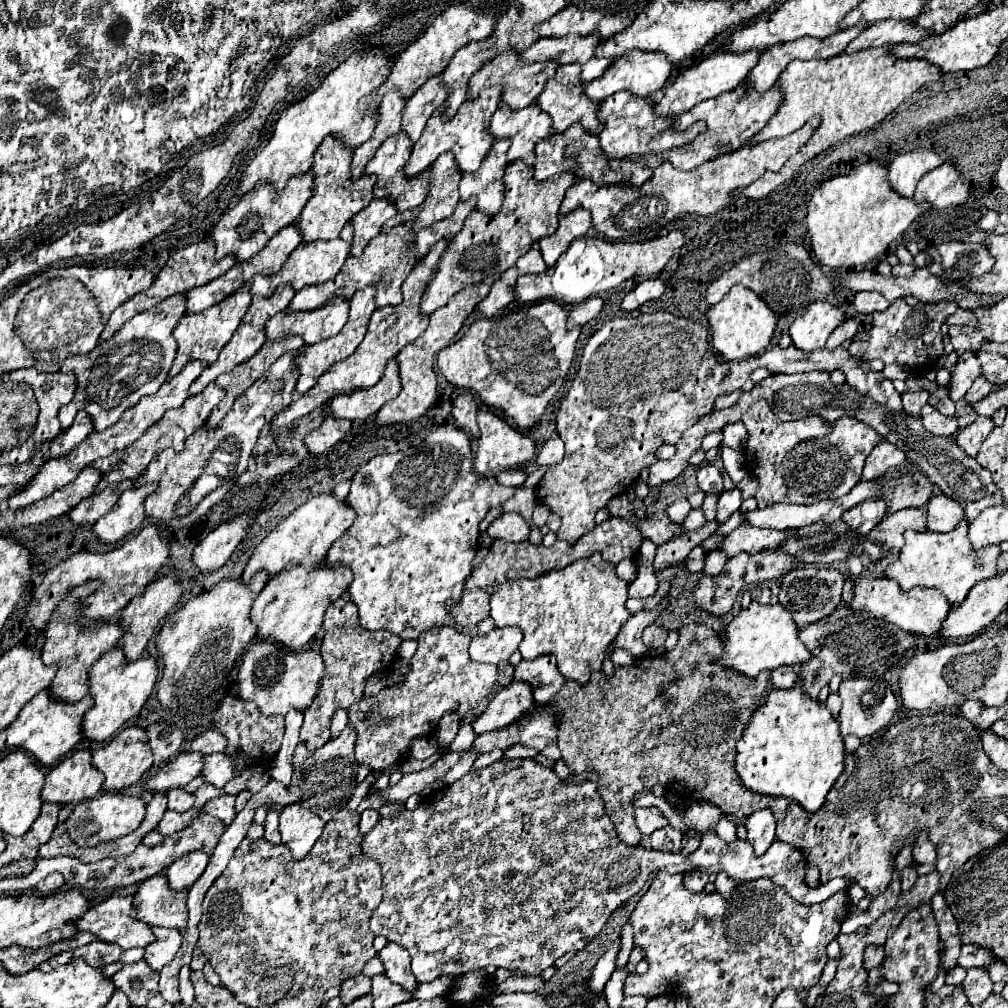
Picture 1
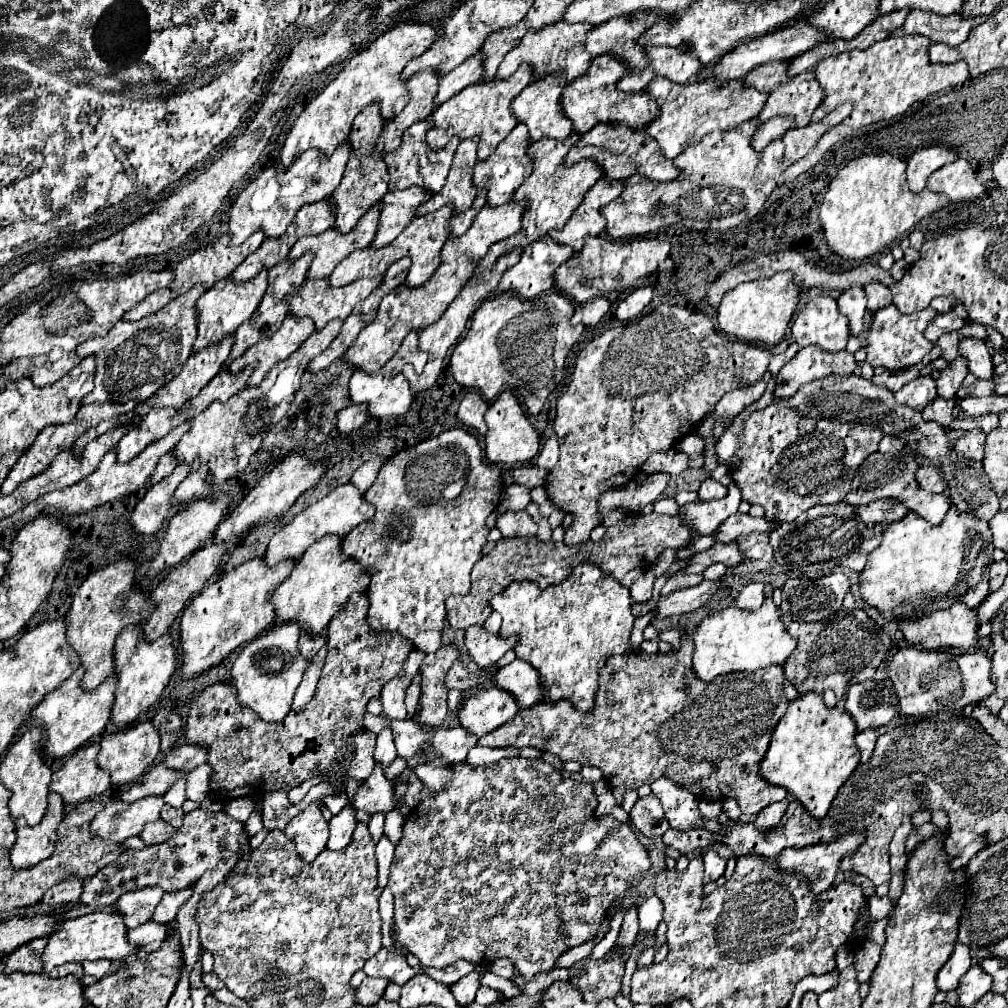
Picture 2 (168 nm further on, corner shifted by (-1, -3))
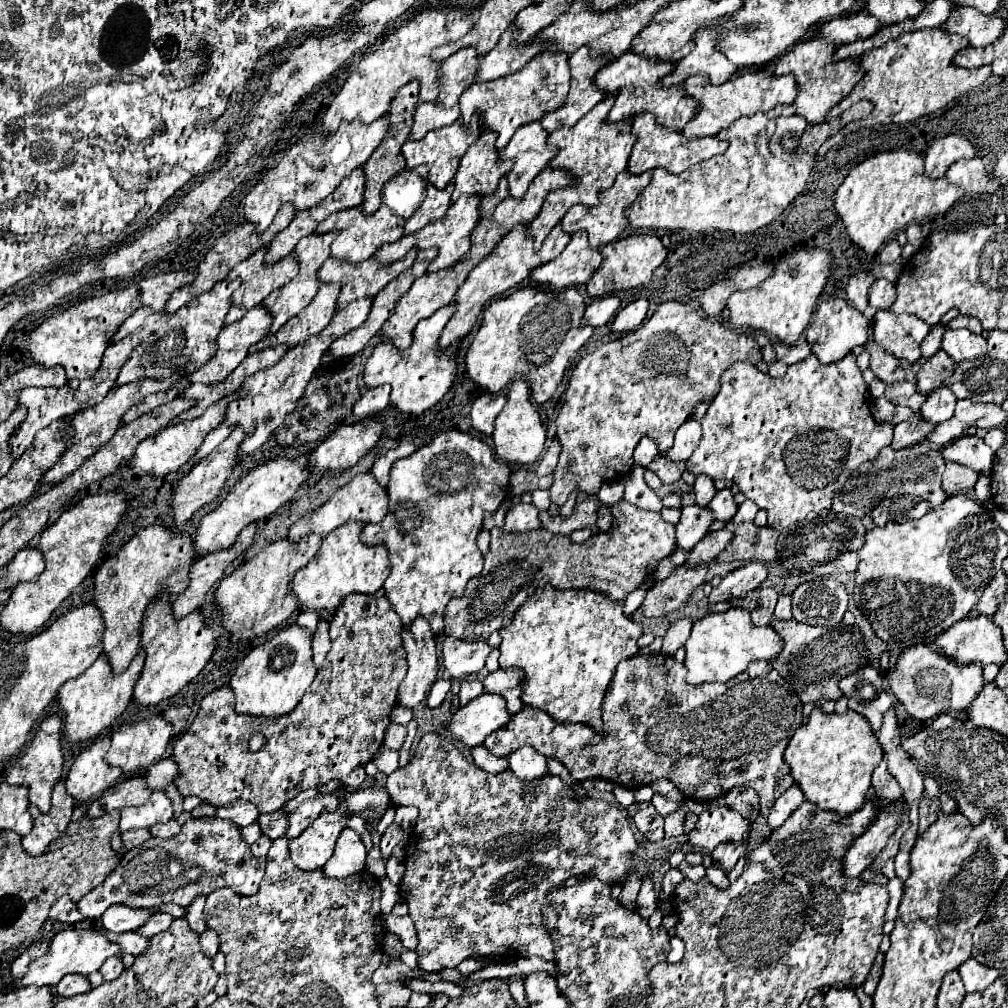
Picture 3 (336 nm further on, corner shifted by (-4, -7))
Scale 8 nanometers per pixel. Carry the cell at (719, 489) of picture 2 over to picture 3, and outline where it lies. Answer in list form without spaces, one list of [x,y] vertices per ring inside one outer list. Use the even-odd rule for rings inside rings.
[[[726,488],[726,490],[720,490],[720,492],[714,496],[714,500],[708,504],[708,508],[712,510],[712,514],[714,514],[716,520],[728,522],[728,520],[732,520],[732,516],[736,514],[738,504],[736,504],[732,492]]]

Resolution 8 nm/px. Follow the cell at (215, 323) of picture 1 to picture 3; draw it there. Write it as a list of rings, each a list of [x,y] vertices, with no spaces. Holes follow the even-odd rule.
[[[266,246],[256,250],[248,260],[234,266],[228,278],[242,278],[240,288],[232,296],[232,308],[226,316],[226,324],[242,318],[252,306],[260,304],[272,290],[288,284],[298,274],[298,260],[294,256],[282,258],[276,264],[264,264]]]

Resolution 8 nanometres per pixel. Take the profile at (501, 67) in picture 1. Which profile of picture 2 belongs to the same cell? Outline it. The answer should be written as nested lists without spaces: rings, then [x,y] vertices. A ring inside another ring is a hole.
[[[557,22],[551,26],[545,26],[541,30],[533,30],[527,32],[519,46],[515,46],[499,64],[499,70],[495,74],[495,80],[507,80],[511,74],[515,74],[515,70],[521,64],[529,64],[533,66],[531,72],[531,80],[537,82],[549,74],[563,74],[567,82],[571,82],[571,78],[577,78],[583,70],[587,70],[587,66],[591,64],[591,56],[583,54],[583,34],[587,34],[587,30],[591,30],[591,26],[567,26],[567,22]]]

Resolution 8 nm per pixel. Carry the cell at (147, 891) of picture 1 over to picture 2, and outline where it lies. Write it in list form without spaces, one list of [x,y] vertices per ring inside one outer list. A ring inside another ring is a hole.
[[[145,886],[135,892],[127,892],[117,900],[117,908],[123,914],[127,928],[137,928],[153,918],[155,906],[159,904],[163,890],[159,886]]]

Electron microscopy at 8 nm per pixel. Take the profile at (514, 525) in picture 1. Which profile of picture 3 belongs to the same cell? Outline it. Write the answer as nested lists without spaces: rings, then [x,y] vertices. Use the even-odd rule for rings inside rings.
[[[516,504],[510,508],[504,520],[504,530],[506,532],[528,532],[540,526],[538,518],[538,508],[534,504]]]

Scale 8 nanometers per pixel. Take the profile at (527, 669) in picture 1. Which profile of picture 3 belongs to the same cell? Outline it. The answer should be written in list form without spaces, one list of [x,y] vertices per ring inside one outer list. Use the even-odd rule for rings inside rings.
[[[496,670],[484,678],[484,690],[488,694],[500,694],[506,700],[506,710],[516,714],[522,710],[522,672],[520,670]]]

